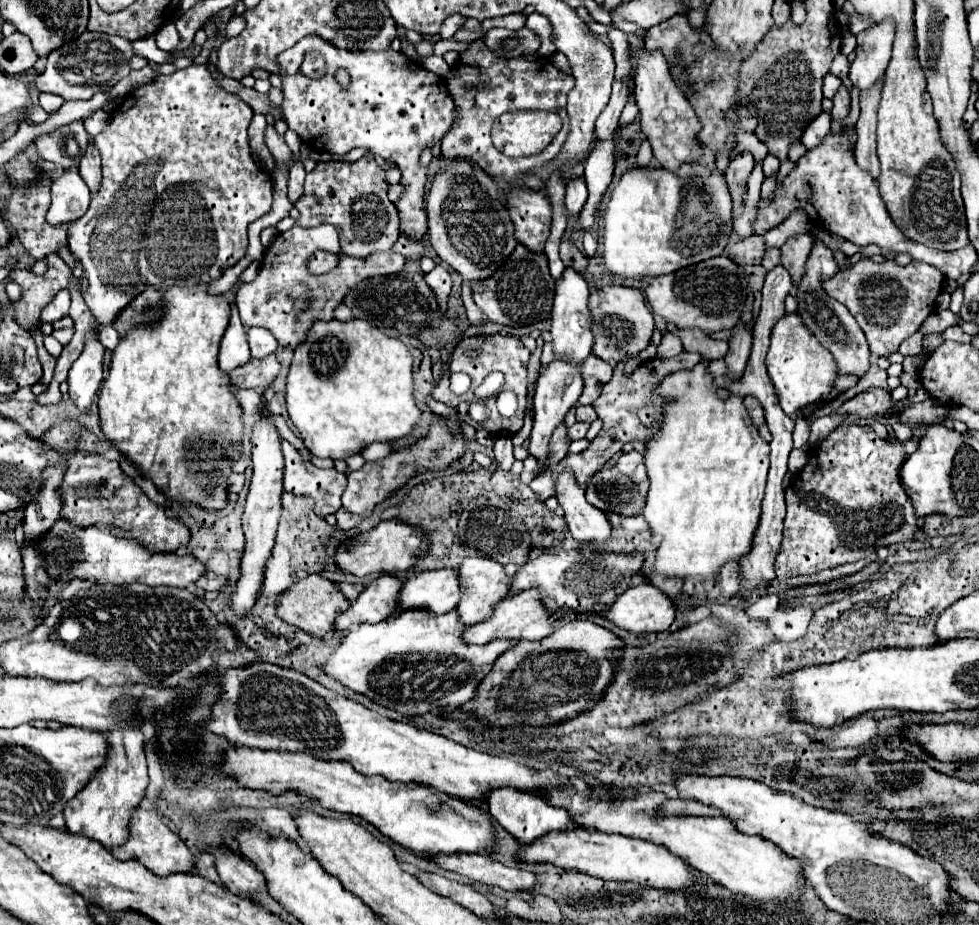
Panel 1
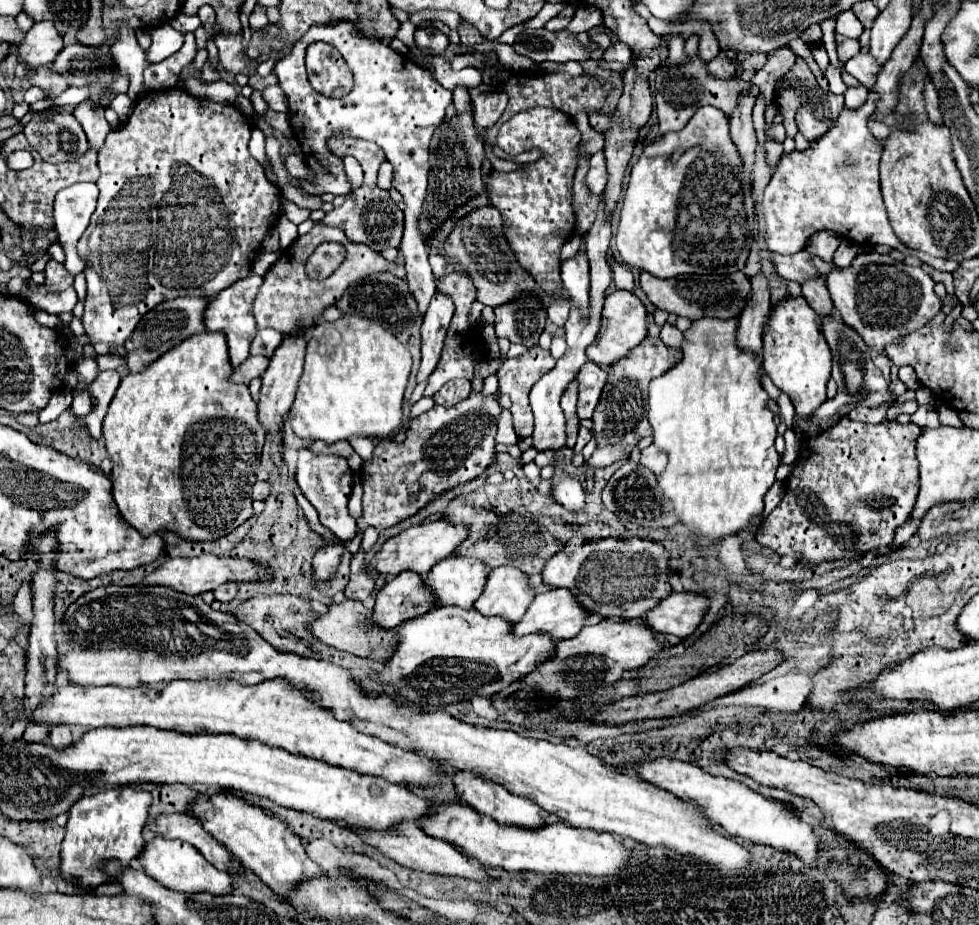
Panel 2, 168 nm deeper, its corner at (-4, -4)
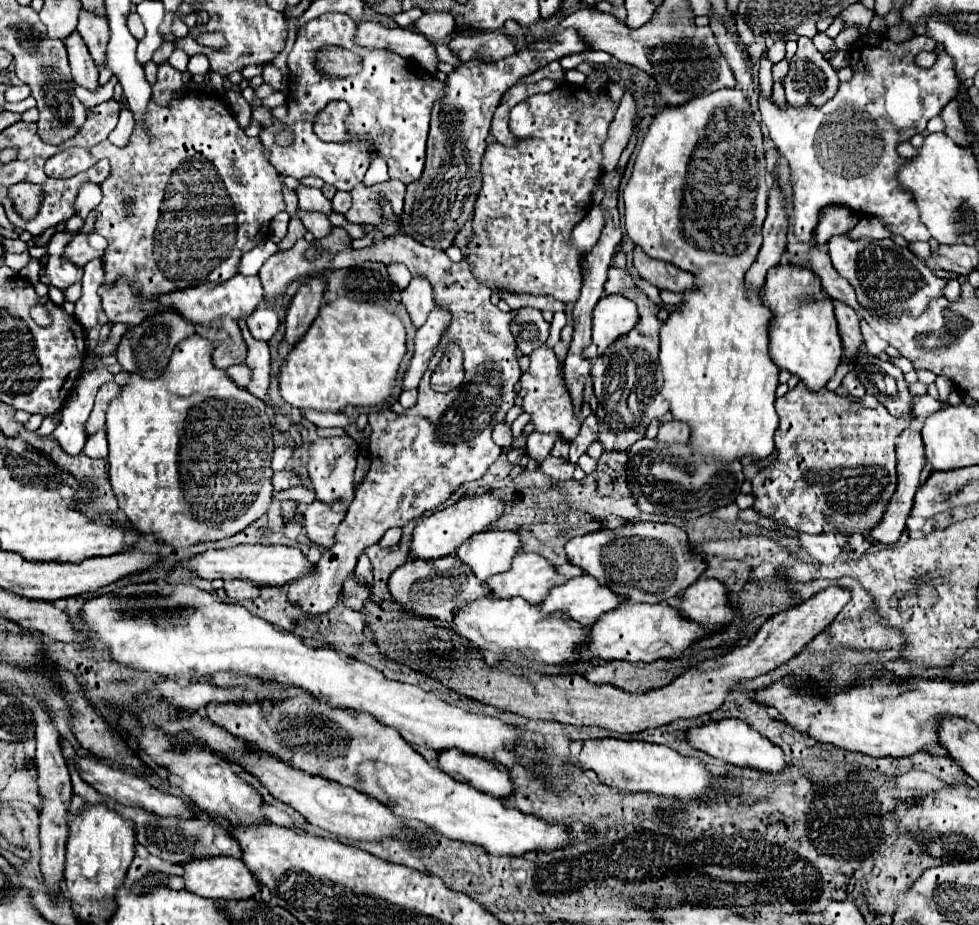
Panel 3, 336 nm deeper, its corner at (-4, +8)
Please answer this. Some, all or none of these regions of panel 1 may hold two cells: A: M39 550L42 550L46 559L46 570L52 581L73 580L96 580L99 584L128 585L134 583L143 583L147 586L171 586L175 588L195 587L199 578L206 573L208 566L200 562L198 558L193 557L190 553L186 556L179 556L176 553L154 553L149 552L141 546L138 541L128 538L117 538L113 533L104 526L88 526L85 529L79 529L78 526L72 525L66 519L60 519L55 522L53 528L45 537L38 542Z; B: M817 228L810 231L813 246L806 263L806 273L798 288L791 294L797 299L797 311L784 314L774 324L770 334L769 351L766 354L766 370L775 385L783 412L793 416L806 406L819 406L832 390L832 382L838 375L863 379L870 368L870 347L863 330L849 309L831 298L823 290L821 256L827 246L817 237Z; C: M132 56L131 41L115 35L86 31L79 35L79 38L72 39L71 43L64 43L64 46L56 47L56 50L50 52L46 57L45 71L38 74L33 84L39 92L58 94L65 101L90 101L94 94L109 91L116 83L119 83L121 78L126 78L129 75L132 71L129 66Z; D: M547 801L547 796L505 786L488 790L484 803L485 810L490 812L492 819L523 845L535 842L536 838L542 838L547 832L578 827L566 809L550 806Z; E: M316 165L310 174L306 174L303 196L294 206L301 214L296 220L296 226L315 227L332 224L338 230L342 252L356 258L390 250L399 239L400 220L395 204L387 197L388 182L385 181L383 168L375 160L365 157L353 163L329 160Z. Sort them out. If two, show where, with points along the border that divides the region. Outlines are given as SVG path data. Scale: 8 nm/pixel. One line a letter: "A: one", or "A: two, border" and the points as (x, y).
A: one
B: two, border (796, 312), (799, 314), (804, 325), (830, 353), (838, 374)
C: one
D: one
E: one

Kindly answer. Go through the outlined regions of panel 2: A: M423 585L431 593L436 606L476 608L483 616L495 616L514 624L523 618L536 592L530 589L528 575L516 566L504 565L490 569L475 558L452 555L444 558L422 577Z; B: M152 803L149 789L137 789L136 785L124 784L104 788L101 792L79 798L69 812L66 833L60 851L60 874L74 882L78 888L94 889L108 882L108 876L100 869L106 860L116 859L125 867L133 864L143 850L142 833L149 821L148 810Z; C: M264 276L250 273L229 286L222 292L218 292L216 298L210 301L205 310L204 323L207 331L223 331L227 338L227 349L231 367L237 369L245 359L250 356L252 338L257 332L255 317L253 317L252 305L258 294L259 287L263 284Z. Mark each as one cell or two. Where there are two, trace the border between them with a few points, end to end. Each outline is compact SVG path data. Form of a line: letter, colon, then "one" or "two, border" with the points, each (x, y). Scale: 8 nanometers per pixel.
A: two, border (490, 569), (482, 591), (474, 601), (474, 607)
B: one
C: one

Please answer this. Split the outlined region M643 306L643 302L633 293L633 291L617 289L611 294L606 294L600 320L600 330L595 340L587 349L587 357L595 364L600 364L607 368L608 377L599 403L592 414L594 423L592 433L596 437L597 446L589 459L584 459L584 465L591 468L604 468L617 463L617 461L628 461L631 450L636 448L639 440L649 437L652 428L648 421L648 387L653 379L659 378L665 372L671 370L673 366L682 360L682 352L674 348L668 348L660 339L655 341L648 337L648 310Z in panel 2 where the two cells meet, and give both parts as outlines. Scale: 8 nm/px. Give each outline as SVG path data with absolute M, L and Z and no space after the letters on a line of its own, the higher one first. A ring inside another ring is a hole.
M617 289L611 294L606 294L600 320L600 330L595 340L587 349L587 357L595 364L608 368L615 362L625 358L631 350L641 345L641 342L648 337L648 310L643 302L633 291Z
M646 337L641 345L631 350L625 358L607 368L607 382L592 414L592 433L596 437L597 446L590 458L584 459L585 466L604 468L617 461L628 461L631 450L636 448L639 440L652 434L648 421L650 382L671 370L682 358L682 352L668 348L660 339L654 341L651 337Z

